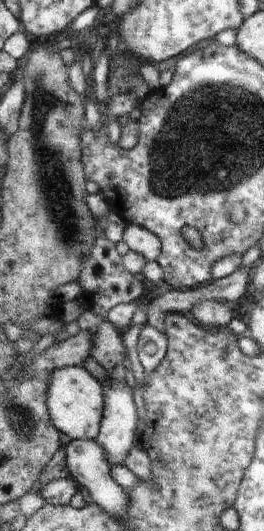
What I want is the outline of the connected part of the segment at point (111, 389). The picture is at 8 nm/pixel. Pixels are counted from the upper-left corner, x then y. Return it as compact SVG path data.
M108 377L108 385L104 388L105 394L105 417L101 423L100 435L95 442L102 448L105 453L106 459L114 465L122 465L122 462L126 460L130 448L134 446L134 428L136 428L136 422L138 422L138 416L136 416L136 406L132 402L132 392L130 387L124 386L122 383L113 380Z

